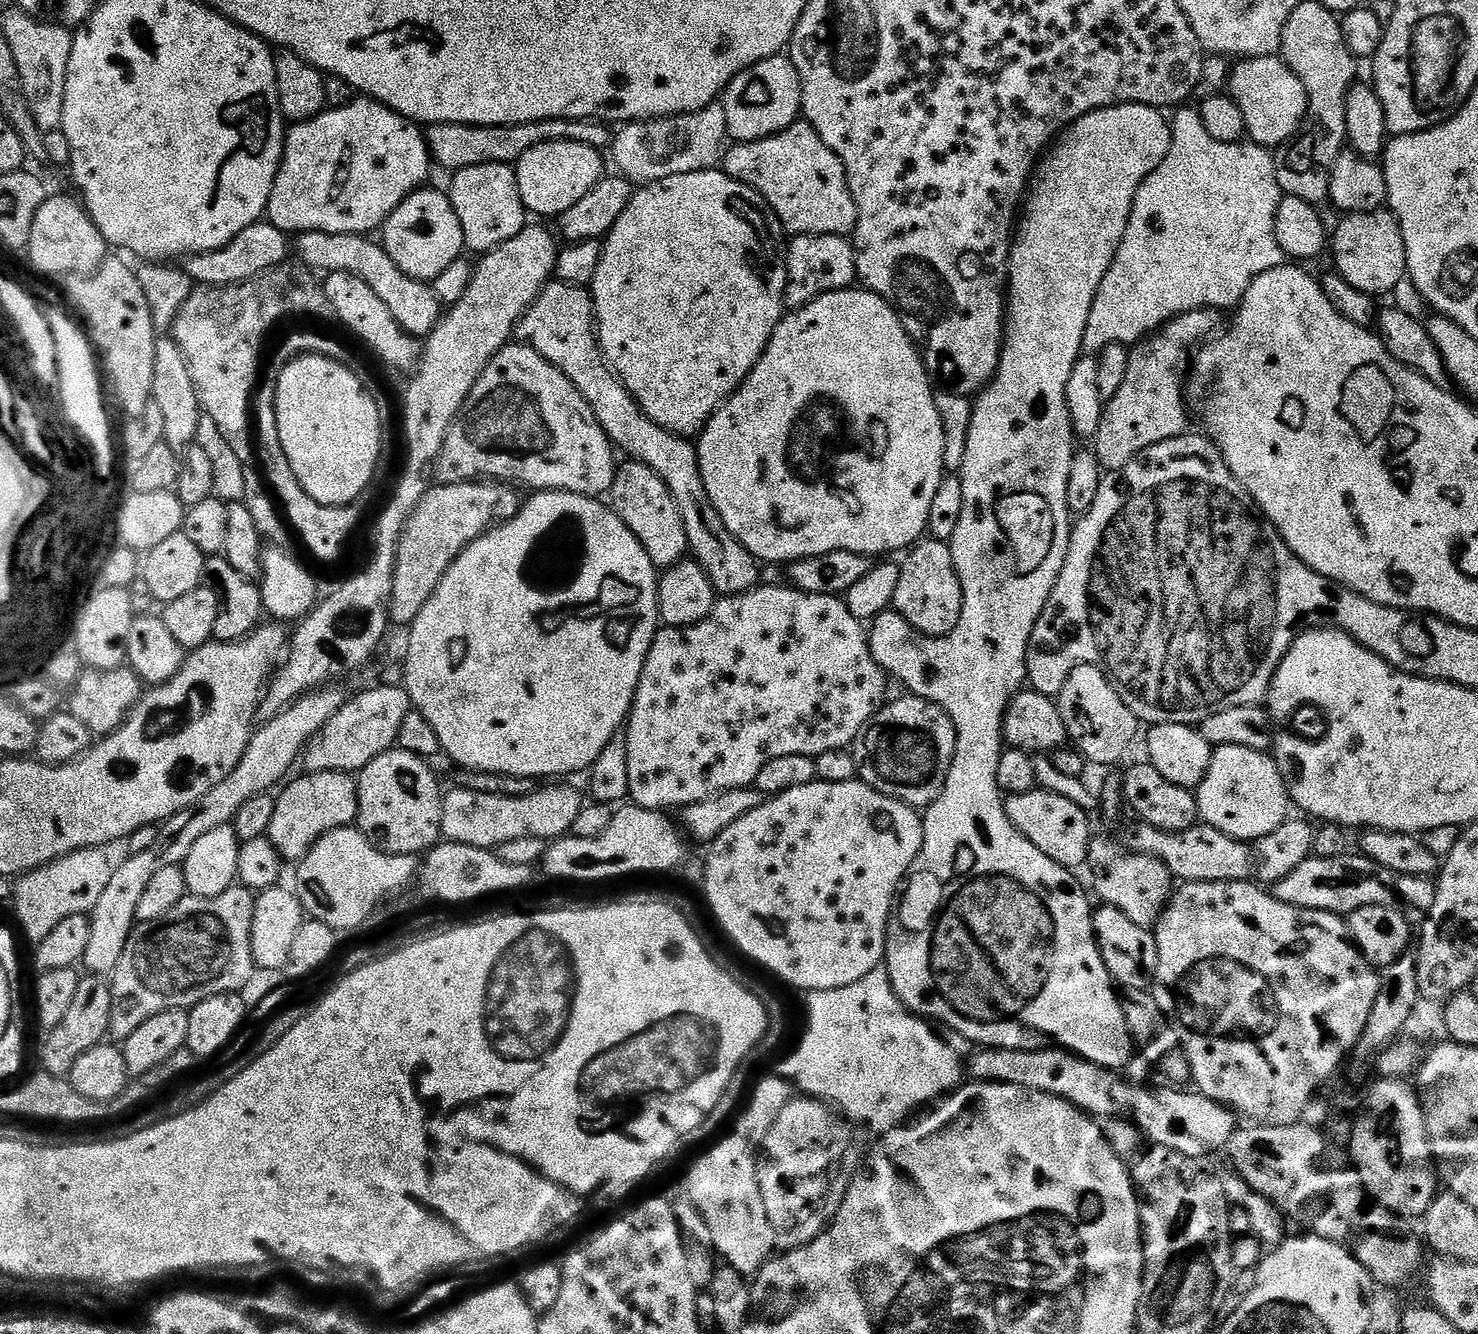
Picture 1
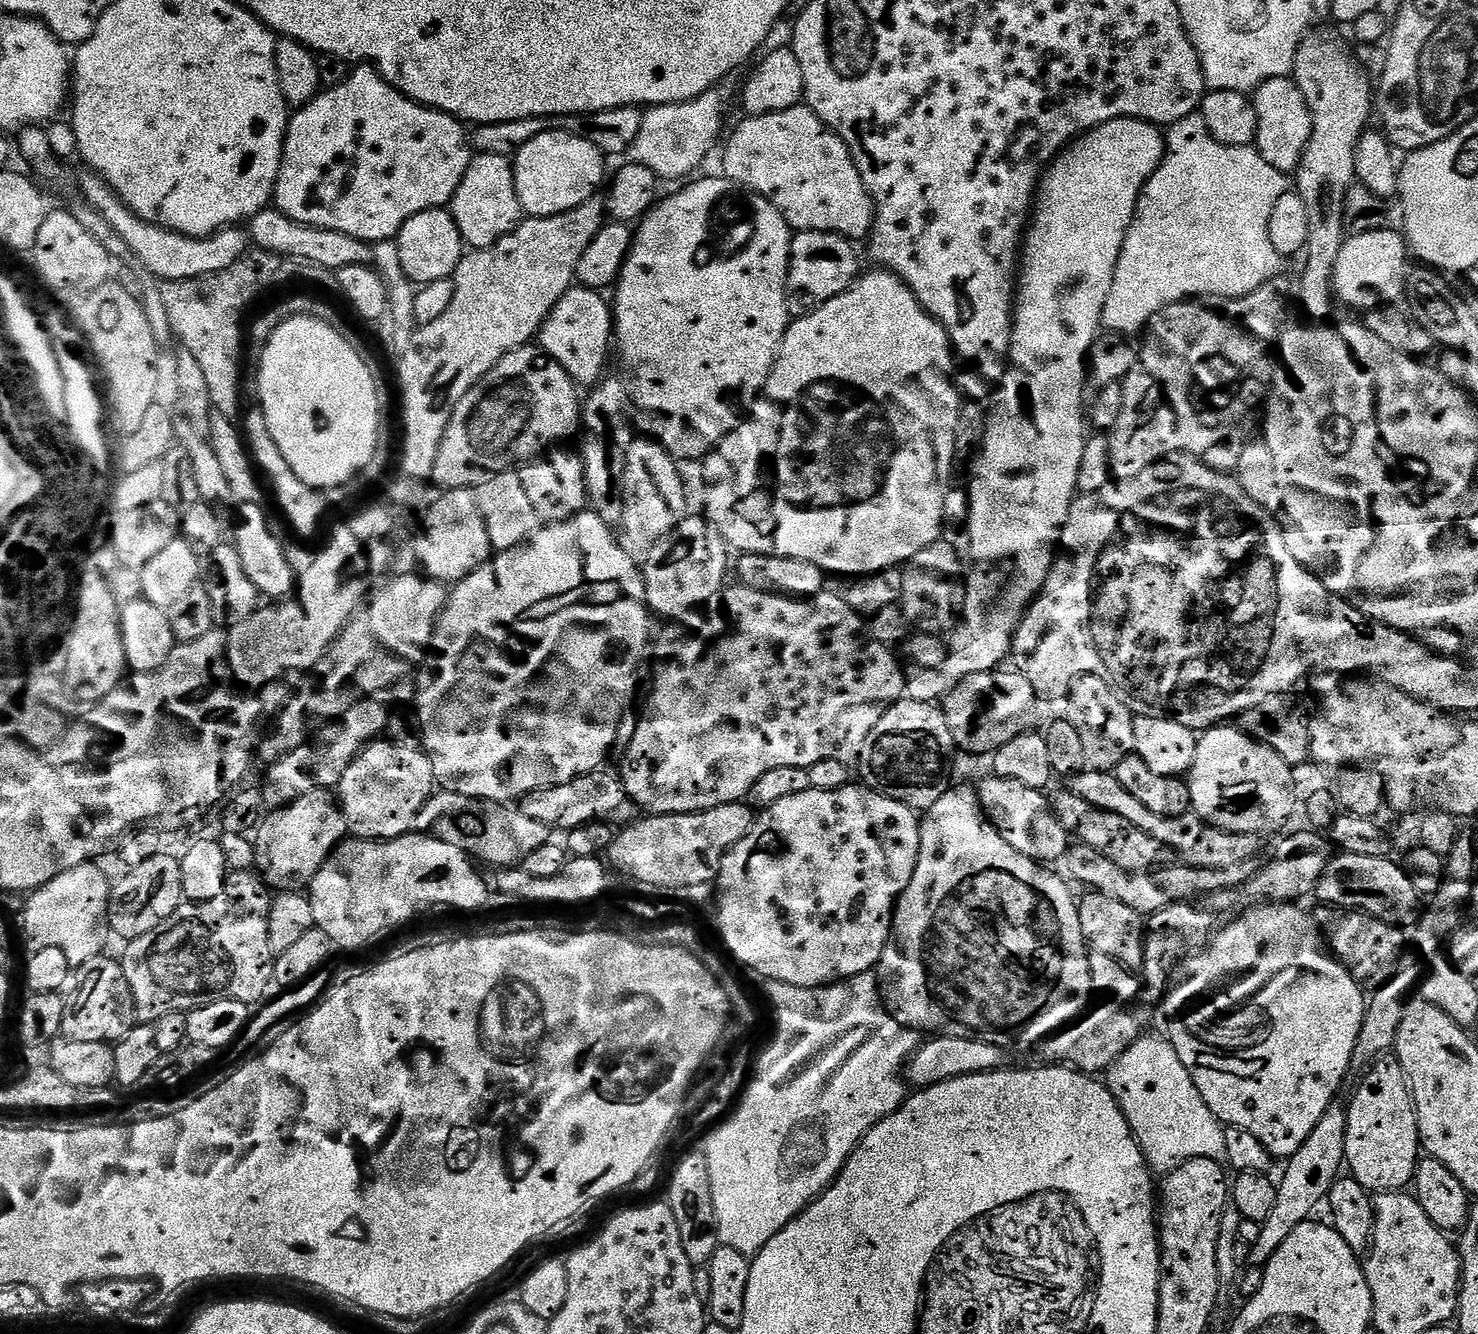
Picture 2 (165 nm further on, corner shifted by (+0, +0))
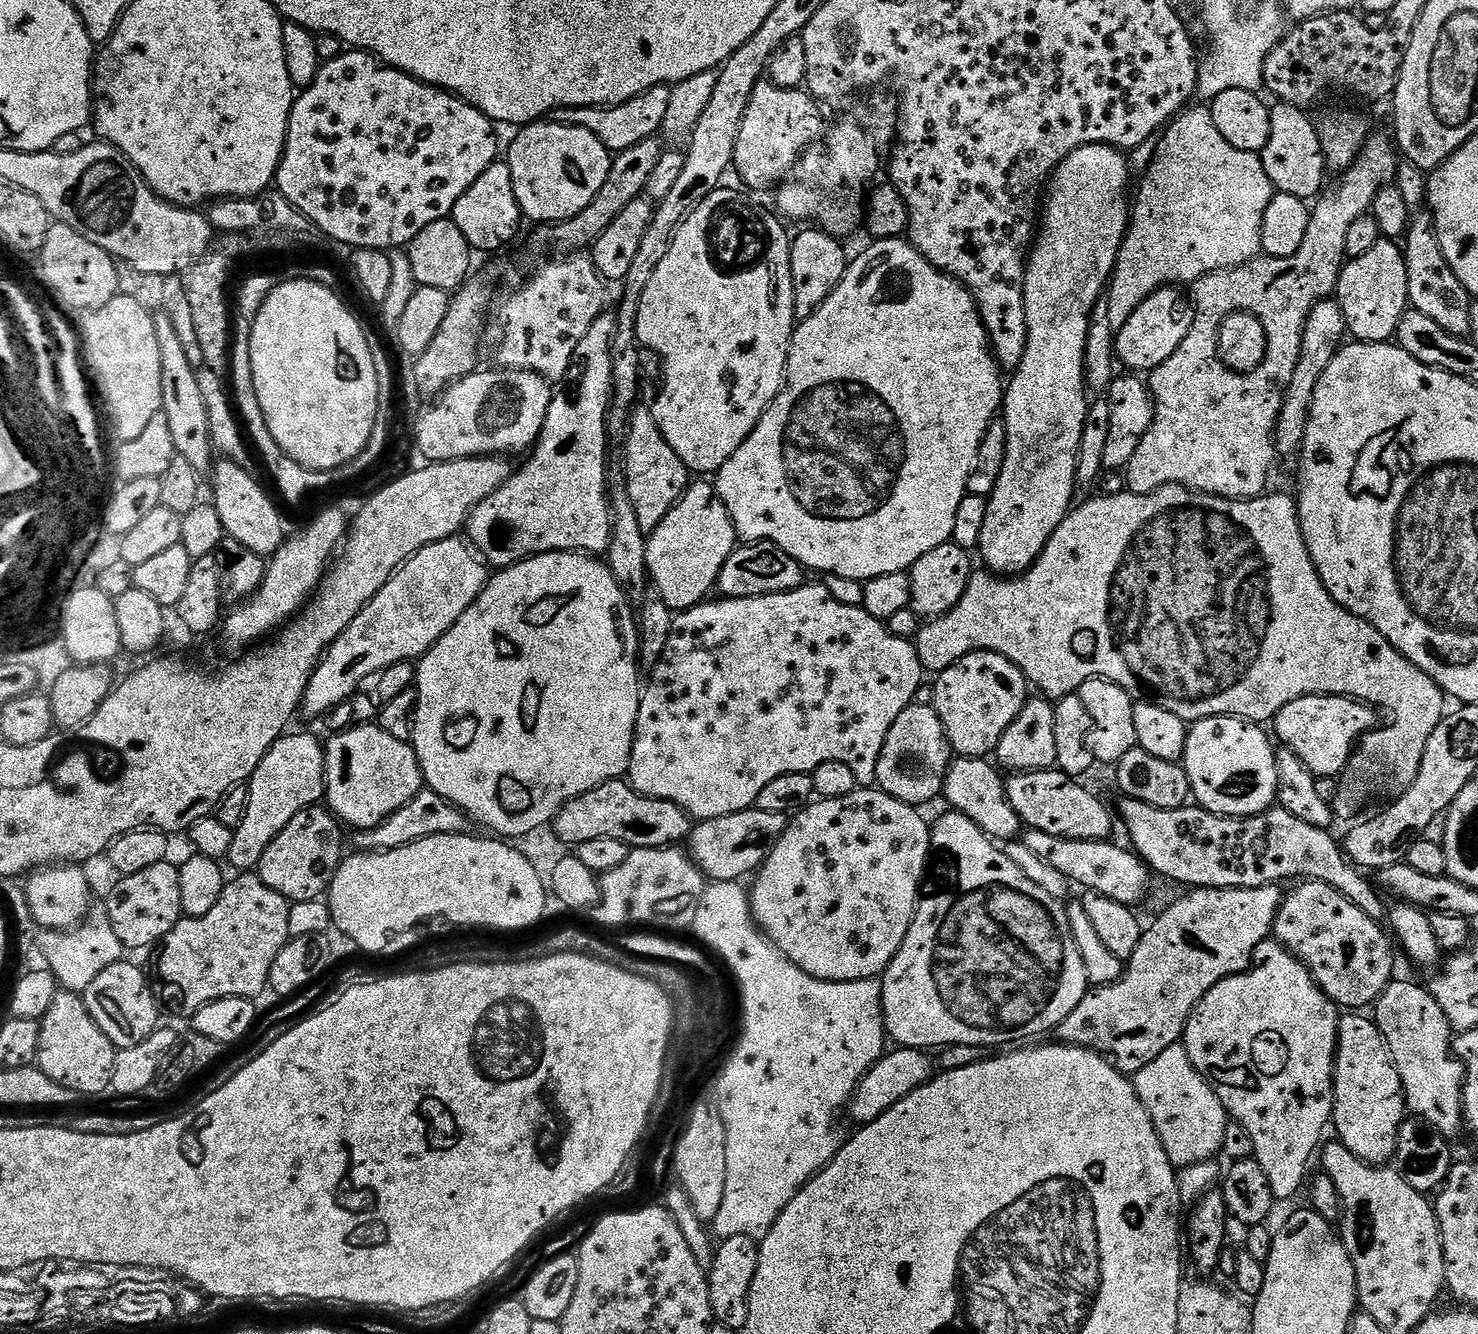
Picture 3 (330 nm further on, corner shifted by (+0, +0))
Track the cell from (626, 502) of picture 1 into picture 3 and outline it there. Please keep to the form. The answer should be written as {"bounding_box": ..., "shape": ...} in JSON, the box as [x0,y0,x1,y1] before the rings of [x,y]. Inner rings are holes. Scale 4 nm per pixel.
{"bounding_box":[622,407,690,534],"shape":[[[633,407],[632,416],[628,420],[628,436],[622,445],[622,471],[628,483],[630,502],[634,506],[638,526],[642,526],[644,533],[651,534],[658,522],[662,522],[662,518],[666,518],[666,514],[670,514],[670,510],[682,498],[690,483],[690,473],[682,458],[670,450],[670,442],[662,438],[662,430],[658,430],[658,422],[654,422],[651,407],[640,407]]]}

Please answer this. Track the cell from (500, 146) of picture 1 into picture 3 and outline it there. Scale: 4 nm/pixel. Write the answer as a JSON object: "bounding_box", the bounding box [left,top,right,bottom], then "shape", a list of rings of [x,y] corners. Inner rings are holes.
{"bounding_box":[550,84,672,154],"shape":[[[659,84],[634,98],[621,104],[613,104],[607,108],[559,108],[550,114],[551,123],[569,124],[575,128],[585,128],[615,154],[622,150],[630,150],[630,146],[638,146],[638,142],[653,139],[663,129],[666,110],[670,107],[672,88]]]}

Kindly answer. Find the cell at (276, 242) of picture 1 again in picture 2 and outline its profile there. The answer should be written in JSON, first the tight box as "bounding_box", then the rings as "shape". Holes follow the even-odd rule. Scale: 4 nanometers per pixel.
{"bounding_box":[83,174,250,281],"shape":[[[88,174],[84,180],[83,199],[114,230],[118,230],[119,236],[138,254],[141,265],[151,275],[159,278],[161,281],[185,280],[186,278],[198,278],[206,274],[214,274],[218,270],[226,270],[234,266],[243,258],[244,253],[249,251],[250,240],[246,235],[245,229],[240,226],[231,228],[221,228],[219,232],[212,233],[211,236],[184,236],[181,232],[171,232],[168,228],[159,228],[156,224],[148,224],[139,218],[123,204],[118,198],[118,194],[101,176]]]}

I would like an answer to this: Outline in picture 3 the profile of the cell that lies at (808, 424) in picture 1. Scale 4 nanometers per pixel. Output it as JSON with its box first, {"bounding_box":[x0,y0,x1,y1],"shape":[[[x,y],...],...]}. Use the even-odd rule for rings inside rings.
{"bounding_box":[714,238,1006,582],"shape":[[[880,238],[872,243],[876,244],[870,245],[857,260],[855,257],[849,263],[846,274],[842,278],[842,282],[838,282],[834,294],[830,294],[830,298],[826,298],[826,302],[822,302],[822,306],[818,310],[814,310],[814,314],[810,314],[810,318],[797,323],[792,334],[792,344],[788,348],[788,370],[784,377],[783,388],[774,398],[774,402],[770,402],[770,406],[762,414],[758,426],[754,426],[754,430],[746,438],[746,442],[742,442],[742,446],[738,446],[738,450],[734,450],[734,454],[730,454],[728,461],[722,465],[720,471],[715,473],[714,476],[716,492],[722,498],[722,502],[736,527],[737,537],[741,541],[773,544],[782,550],[786,550],[786,554],[790,554],[790,558],[797,560],[800,567],[805,570],[813,568],[816,572],[829,572],[832,576],[841,576],[844,580],[857,580],[857,582],[878,578],[878,574],[908,572],[914,566],[914,562],[918,562],[918,558],[922,558],[922,554],[930,554],[930,550],[934,550],[938,546],[951,541],[952,531],[954,530],[954,517],[958,515],[958,506],[962,506],[962,498],[968,495],[968,478],[976,469],[976,459],[978,458],[978,450],[982,446],[982,438],[989,426],[997,419],[1004,403],[1006,391],[1005,377],[1000,377],[1002,369],[996,363],[994,349],[989,341],[986,326],[980,317],[976,300],[972,297],[972,291],[962,281],[955,280],[949,272],[942,272],[940,269],[935,268],[907,239]]]}

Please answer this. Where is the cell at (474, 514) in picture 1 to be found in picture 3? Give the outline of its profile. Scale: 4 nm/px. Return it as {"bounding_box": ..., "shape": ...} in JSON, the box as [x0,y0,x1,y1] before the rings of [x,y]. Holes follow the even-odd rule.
{"bounding_box":[466,310,616,569],"shape":[[[605,310],[586,330],[568,373],[553,391],[540,438],[528,461],[468,516],[466,539],[493,569],[547,552],[607,553],[612,537],[608,505],[608,405],[612,403],[612,340],[616,312]]]}

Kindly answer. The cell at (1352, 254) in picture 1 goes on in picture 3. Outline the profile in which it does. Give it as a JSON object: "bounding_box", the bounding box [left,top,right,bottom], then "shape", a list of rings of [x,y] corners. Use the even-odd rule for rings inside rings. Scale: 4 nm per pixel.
{"bounding_box":[1334,238,1410,344],"shape":[[[1382,238],[1371,250],[1366,250],[1366,254],[1348,260],[1340,270],[1334,299],[1340,304],[1349,333],[1357,341],[1366,344],[1391,341],[1402,314],[1410,307],[1403,247],[1395,239]]]}

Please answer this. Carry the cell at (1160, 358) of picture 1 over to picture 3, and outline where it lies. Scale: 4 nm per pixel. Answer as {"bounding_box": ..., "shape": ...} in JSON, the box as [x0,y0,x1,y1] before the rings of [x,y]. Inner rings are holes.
{"bounding_box":[1126,135,1398,500],"shape":[[[1369,135],[1368,140],[1362,146],[1360,156],[1351,166],[1346,169],[1339,177],[1340,185],[1333,192],[1325,191],[1323,195],[1315,201],[1314,207],[1311,209],[1312,217],[1310,218],[1310,226],[1306,226],[1306,238],[1302,238],[1302,246],[1298,246],[1298,250],[1294,254],[1290,254],[1286,258],[1278,258],[1277,256],[1259,255],[1252,260],[1247,260],[1244,264],[1240,264],[1236,268],[1223,268],[1217,272],[1208,272],[1202,278],[1198,278],[1190,285],[1192,292],[1192,300],[1196,303],[1196,308],[1192,312],[1192,325],[1186,334],[1186,338],[1182,338],[1182,346],[1178,346],[1178,350],[1174,350],[1174,354],[1170,354],[1170,358],[1166,358],[1166,362],[1162,362],[1162,366],[1158,366],[1150,374],[1150,391],[1152,393],[1152,402],[1154,405],[1154,418],[1150,430],[1146,430],[1146,434],[1142,438],[1142,442],[1138,442],[1138,448],[1134,450],[1134,456],[1130,458],[1126,475],[1128,475],[1127,491],[1145,496],[1154,490],[1158,490],[1167,484],[1180,484],[1183,488],[1190,488],[1193,492],[1205,492],[1211,496],[1221,496],[1227,500],[1255,500],[1256,497],[1265,495],[1268,484],[1268,475],[1272,472],[1272,463],[1276,460],[1276,440],[1272,435],[1276,432],[1276,423],[1280,420],[1280,412],[1285,411],[1284,406],[1284,390],[1288,383],[1294,378],[1295,367],[1298,366],[1298,356],[1302,350],[1302,336],[1304,323],[1314,306],[1320,300],[1327,300],[1336,291],[1336,283],[1340,277],[1340,270],[1346,263],[1344,251],[1346,250],[1346,233],[1350,231],[1350,225],[1355,219],[1369,215],[1372,211],[1372,203],[1375,196],[1383,188],[1391,185],[1396,179],[1396,160],[1398,161],[1398,149],[1394,143],[1393,137]],[[1235,312],[1249,312],[1251,315],[1260,320],[1265,328],[1265,338],[1267,340],[1267,348],[1265,350],[1265,358],[1262,364],[1258,365],[1252,372],[1238,373],[1233,372],[1220,360],[1217,355],[1217,332],[1220,324],[1226,317]]]}

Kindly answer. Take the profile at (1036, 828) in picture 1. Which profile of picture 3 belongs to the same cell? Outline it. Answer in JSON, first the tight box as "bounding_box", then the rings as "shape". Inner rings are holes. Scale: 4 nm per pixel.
{"bounding_box":[942,759,1022,841],"shape":[[[953,759],[944,779],[942,796],[943,799],[948,799],[947,807],[951,811],[960,812],[966,818],[970,818],[970,822],[974,822],[974,826],[982,829],[993,841],[1015,841],[1021,835],[1022,825],[1014,806],[1010,806],[1008,801],[1005,777],[1000,775],[1001,769],[987,759]]]}

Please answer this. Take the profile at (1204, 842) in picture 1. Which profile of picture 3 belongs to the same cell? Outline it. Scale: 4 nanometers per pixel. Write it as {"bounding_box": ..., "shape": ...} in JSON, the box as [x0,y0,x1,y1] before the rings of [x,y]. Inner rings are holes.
{"bounding_box":[1006,770,1112,840],"shape":[[[1059,770],[1046,772],[1018,772],[1009,775],[1006,780],[1006,795],[1010,806],[1018,814],[1021,825],[1042,830],[1045,834],[1054,834],[1058,838],[1071,840],[1108,840],[1112,832],[1112,816],[1108,808],[1088,788],[1083,788],[1079,779],[1070,777]]]}

